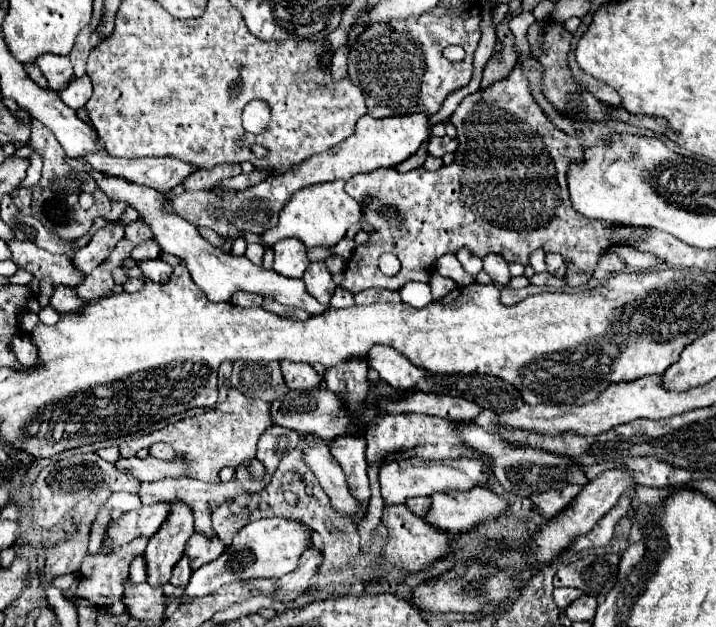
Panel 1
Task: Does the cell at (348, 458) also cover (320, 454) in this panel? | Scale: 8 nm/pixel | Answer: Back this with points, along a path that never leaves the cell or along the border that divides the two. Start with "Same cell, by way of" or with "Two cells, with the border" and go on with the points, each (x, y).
Two cells, with the border (329, 442), (330, 451), (340, 464), (346, 476), (348, 489), (352, 497), (355, 497), (355, 500), (359, 502), (359, 512), (363, 515)

